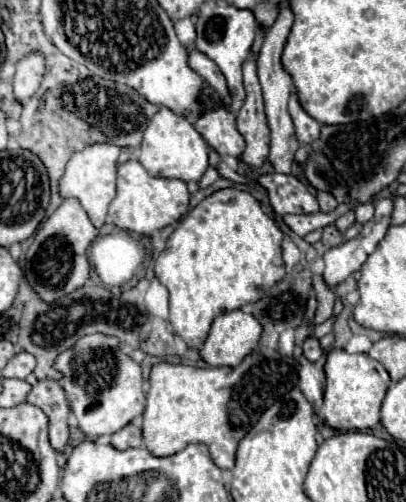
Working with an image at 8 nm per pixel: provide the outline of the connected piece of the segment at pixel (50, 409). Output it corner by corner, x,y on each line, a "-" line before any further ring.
37,381
27,397
27,403
39,407
49,417
49,441
57,453
65,453
69,445
69,415
71,407
67,403
65,391
59,381

